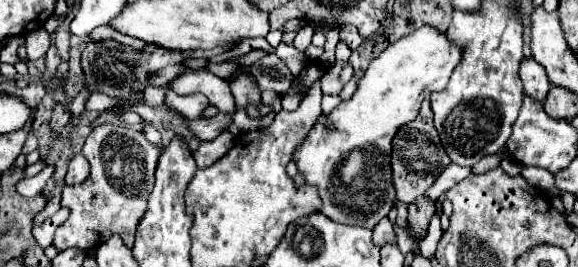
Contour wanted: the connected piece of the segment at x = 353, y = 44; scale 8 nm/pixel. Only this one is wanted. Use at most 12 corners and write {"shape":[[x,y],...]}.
{"shape":[[340,26],[340,40],[352,50],[364,41],[357,28]]}

